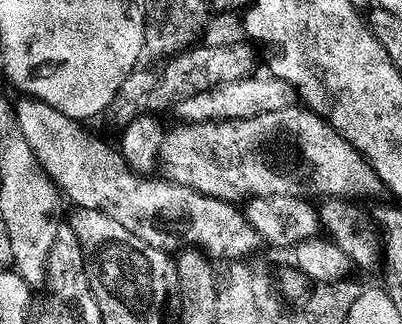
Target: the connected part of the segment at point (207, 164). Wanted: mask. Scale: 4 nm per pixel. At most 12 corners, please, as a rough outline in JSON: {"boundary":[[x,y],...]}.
{"boundary":[[307,107],[164,134],[163,176],[232,203],[359,199],[378,175]]}

